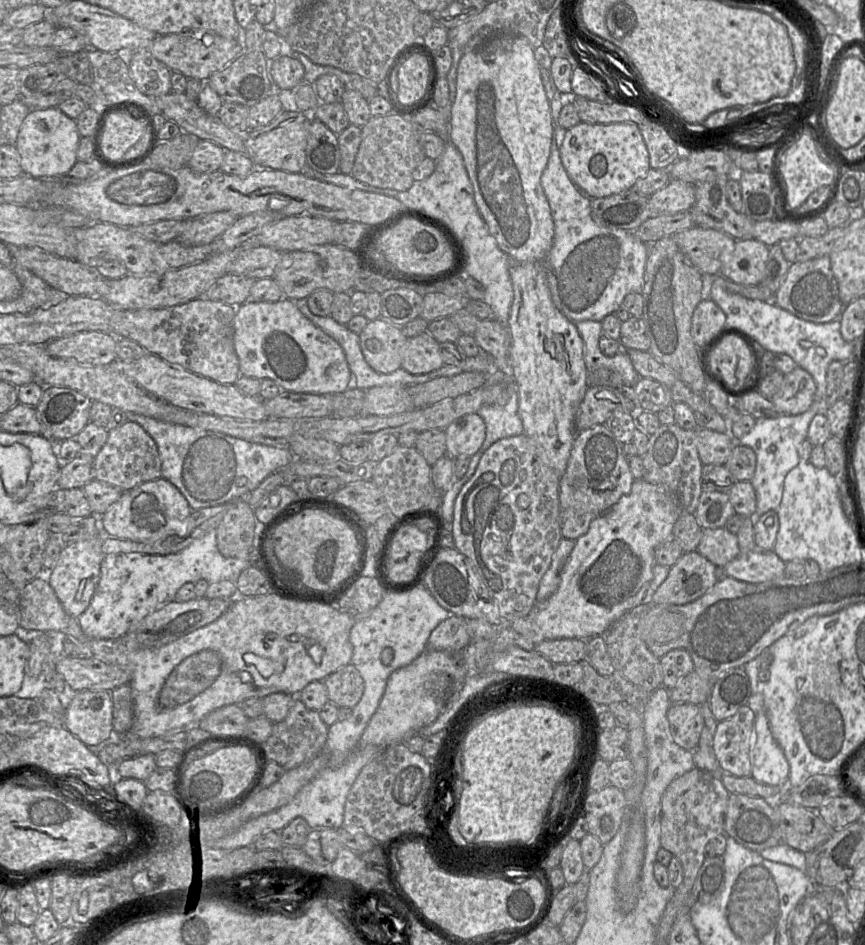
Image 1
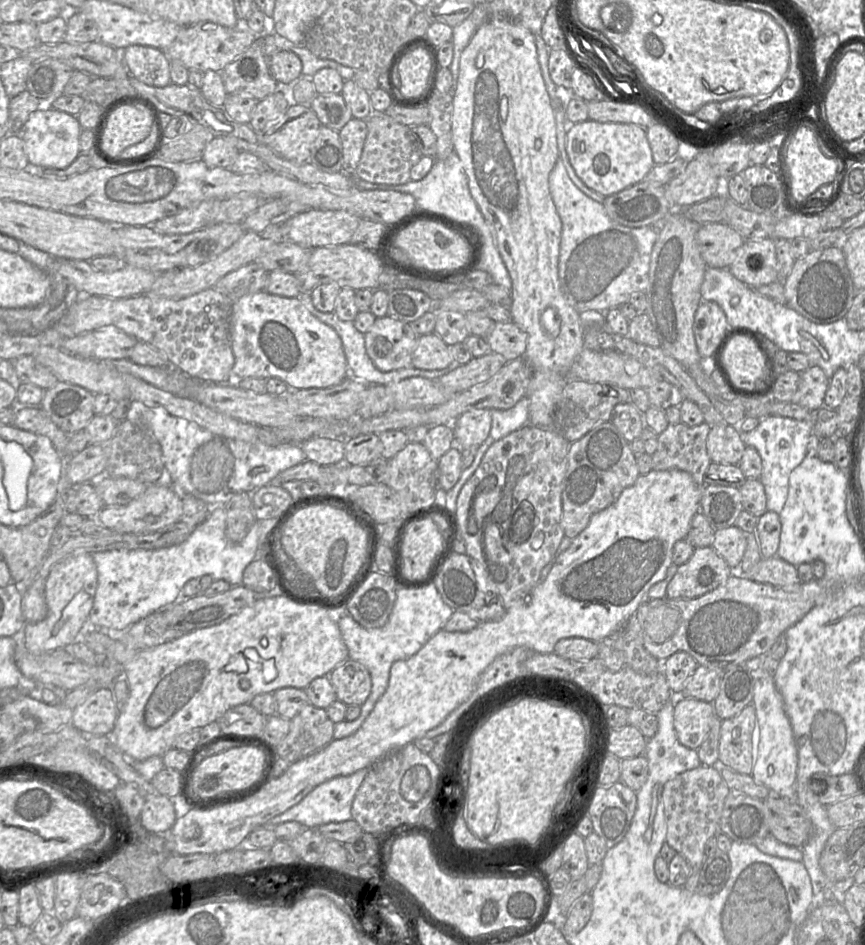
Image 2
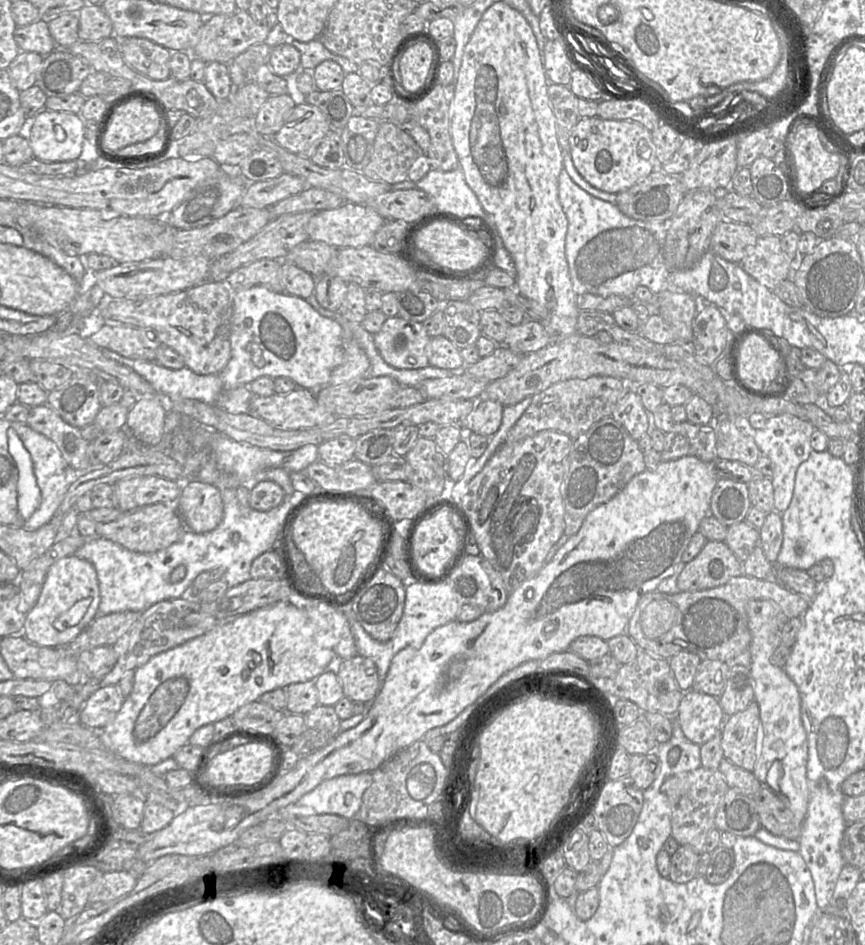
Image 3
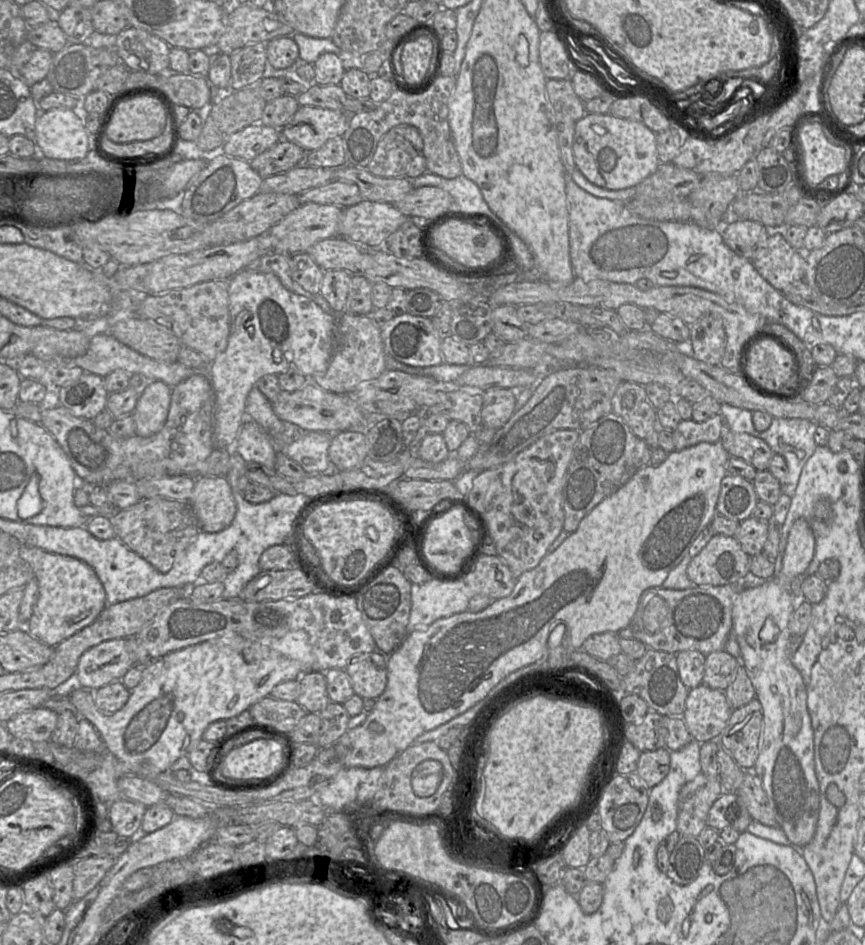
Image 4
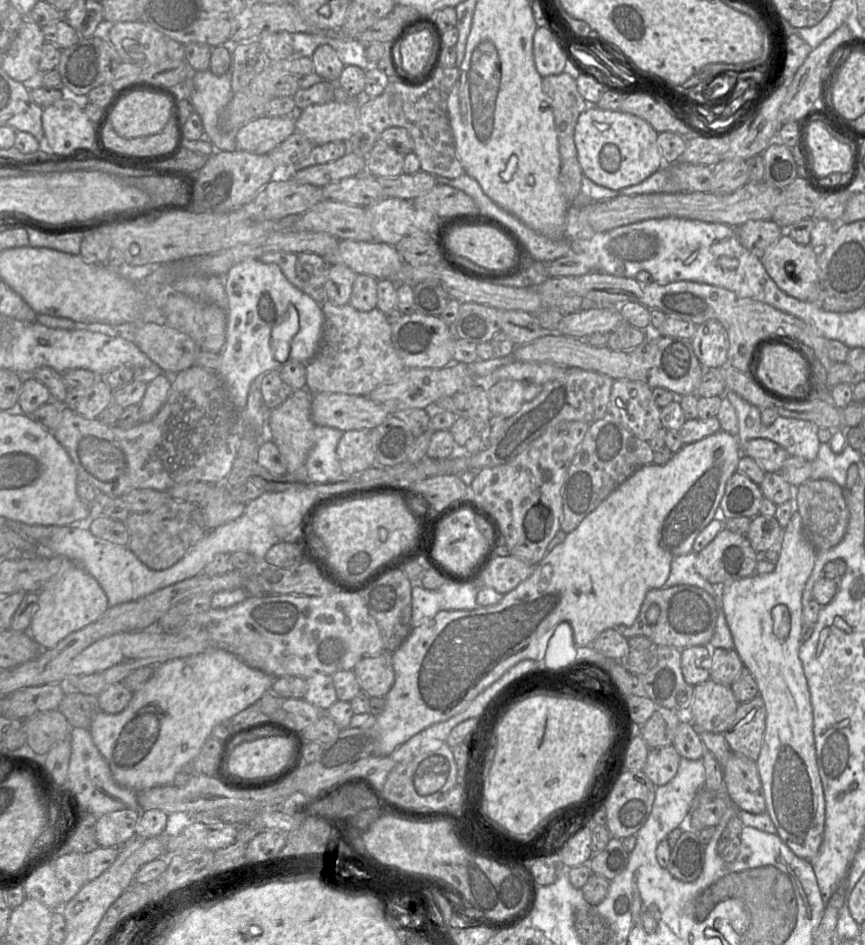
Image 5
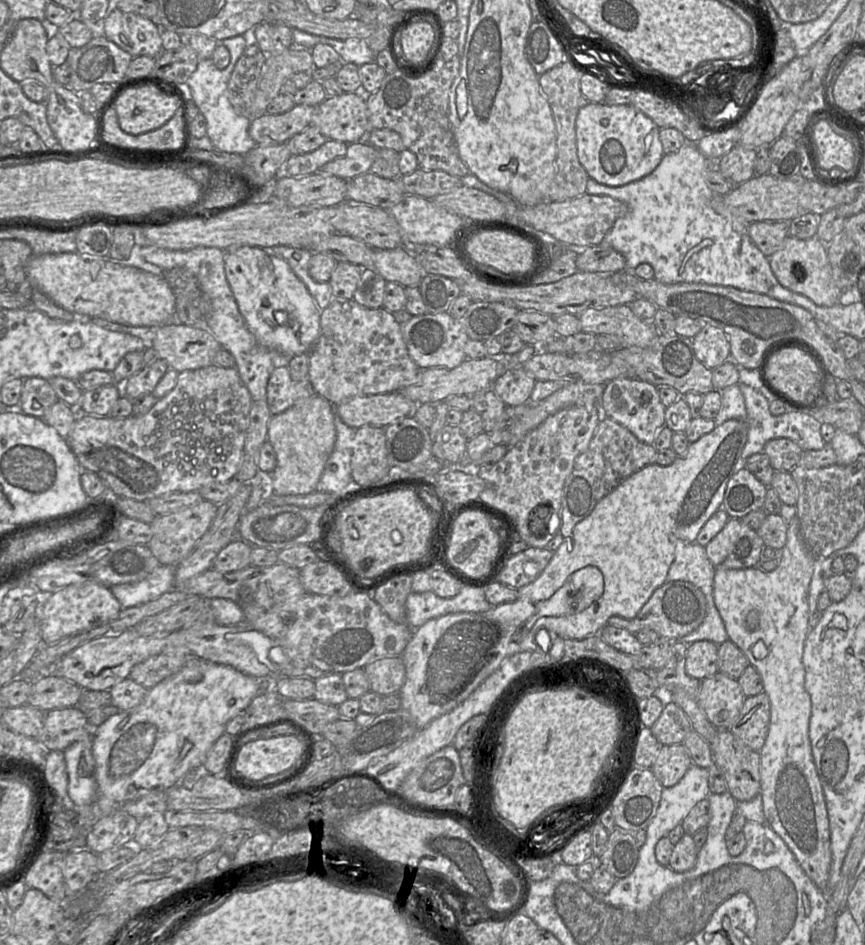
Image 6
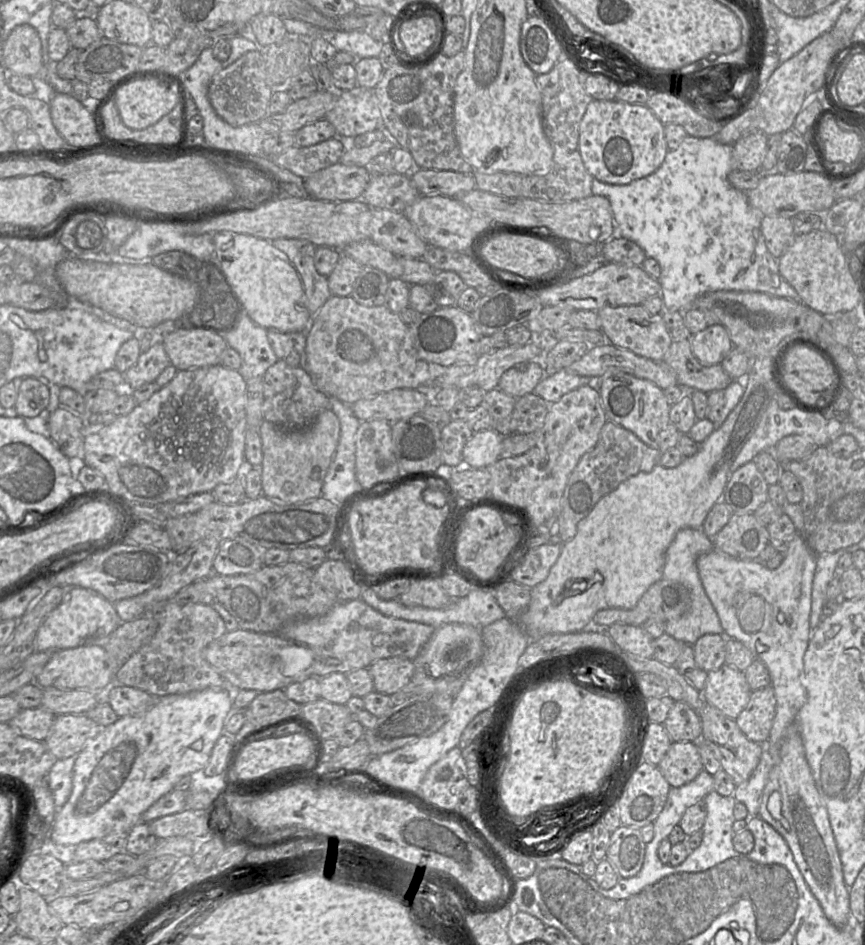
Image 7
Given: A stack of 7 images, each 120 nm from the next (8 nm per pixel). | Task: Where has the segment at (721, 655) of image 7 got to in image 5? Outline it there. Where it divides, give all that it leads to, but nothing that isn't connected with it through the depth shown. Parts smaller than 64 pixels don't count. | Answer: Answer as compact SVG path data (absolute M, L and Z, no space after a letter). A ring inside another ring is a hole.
M708 645L687 647L681 650L681 670L685 681L698 685L710 679L712 649Z

